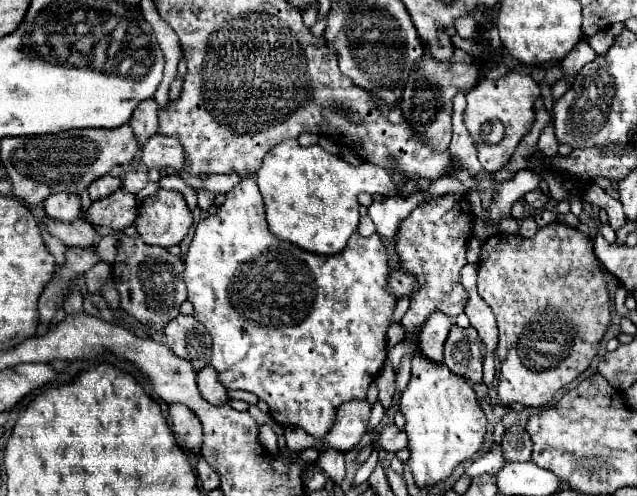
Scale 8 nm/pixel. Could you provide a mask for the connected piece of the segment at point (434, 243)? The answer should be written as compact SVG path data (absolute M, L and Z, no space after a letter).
M440 195L420 201L412 213L400 221L396 233L396 253L400 257L400 267L418 279L418 289L410 299L410 309L402 317L402 327L406 329L406 339L396 347L388 349L388 361L396 371L396 393L402 393L410 381L412 353L416 351L418 335L426 319L442 311L448 317L456 317L464 311L468 303L468 291L460 283L460 269L466 261L466 243L474 227L474 213L466 197L460 195Z

